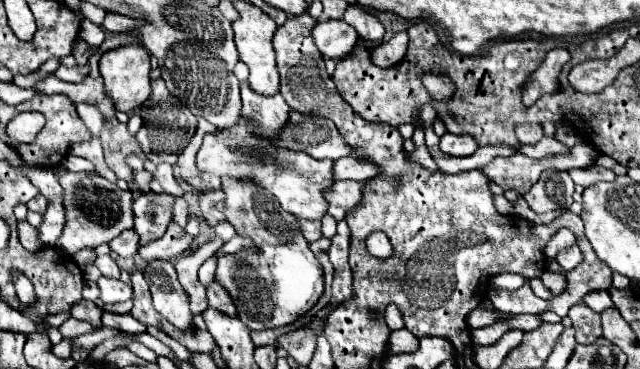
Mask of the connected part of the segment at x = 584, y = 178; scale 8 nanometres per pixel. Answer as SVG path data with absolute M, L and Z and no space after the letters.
M590 166L590 168L584 168L584 170L570 170L570 176L574 180L574 184L580 184L584 188L600 182L600 180L606 180L606 182L612 182L616 178L616 174L608 168L602 168L602 166Z

